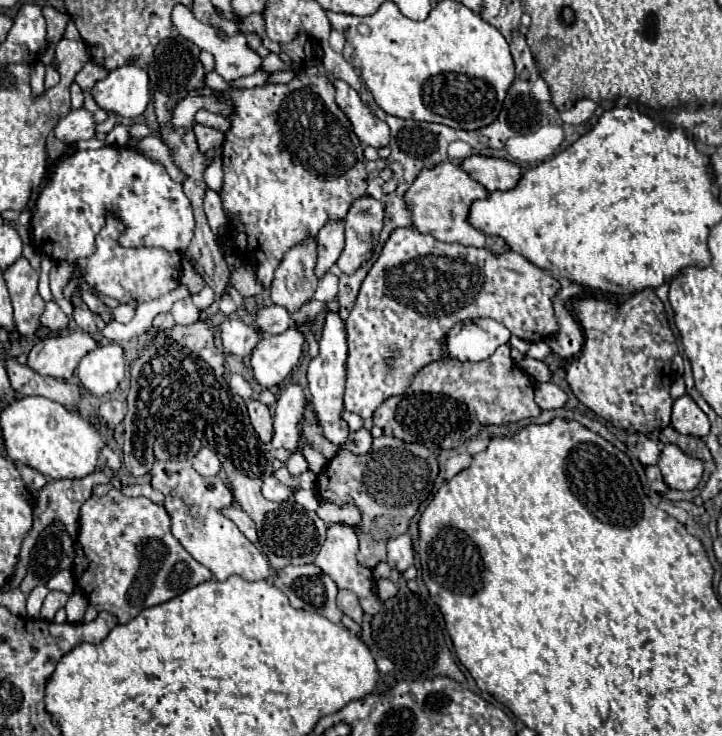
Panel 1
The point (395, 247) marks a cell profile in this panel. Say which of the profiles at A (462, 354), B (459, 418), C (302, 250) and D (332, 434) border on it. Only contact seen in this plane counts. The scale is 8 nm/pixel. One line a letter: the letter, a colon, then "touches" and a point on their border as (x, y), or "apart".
A: touches (471, 319)
B: touches (407, 387)
C: apart
D: touches (345, 365)

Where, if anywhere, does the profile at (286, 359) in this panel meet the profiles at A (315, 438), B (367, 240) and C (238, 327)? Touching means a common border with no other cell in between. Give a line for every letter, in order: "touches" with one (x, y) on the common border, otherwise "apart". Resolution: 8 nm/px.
A: apart
B: apart
C: touches (255, 347)

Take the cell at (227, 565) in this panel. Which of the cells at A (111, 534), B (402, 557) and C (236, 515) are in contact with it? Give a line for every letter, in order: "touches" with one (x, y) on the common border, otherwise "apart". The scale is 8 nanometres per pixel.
A: touches (183, 546)
B: apart
C: touches (235, 523)

